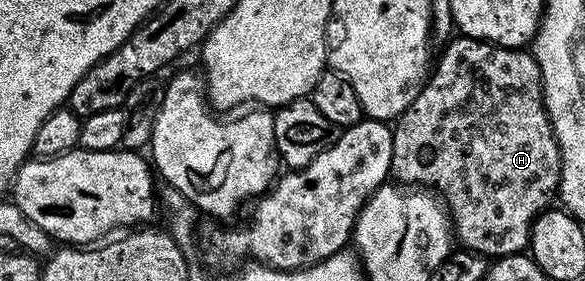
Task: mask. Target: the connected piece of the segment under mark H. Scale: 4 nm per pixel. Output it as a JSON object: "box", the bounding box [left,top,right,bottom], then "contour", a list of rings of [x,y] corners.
{"box":[391,35,560,258],"contour":[[[457,35],[443,45],[444,53],[440,61],[435,61],[424,89],[410,102],[410,106],[400,116],[397,116],[392,128],[392,170],[391,175],[397,176],[404,186],[419,186],[438,194],[446,205],[450,223],[454,229],[457,241],[465,244],[469,253],[481,258],[499,258],[523,253],[529,247],[532,235],[532,224],[553,203],[560,187],[560,147],[556,136],[552,133],[552,124],[548,120],[548,111],[544,109],[544,91],[540,81],[538,62],[531,51],[524,48],[503,48],[497,44],[488,44],[485,40],[475,40],[469,36]]]}

